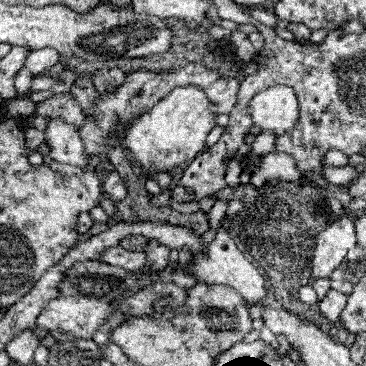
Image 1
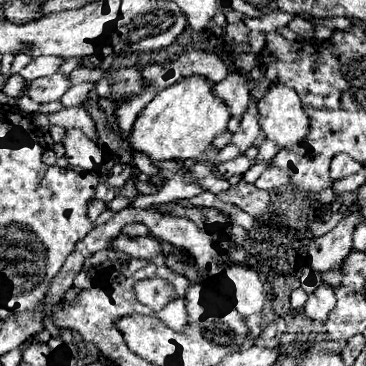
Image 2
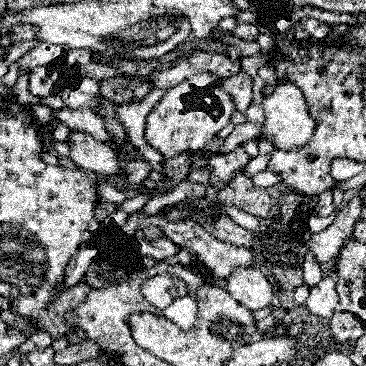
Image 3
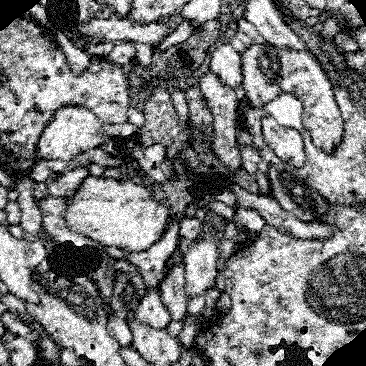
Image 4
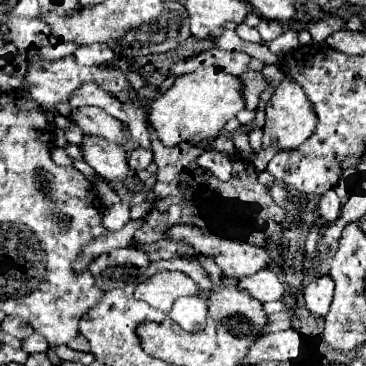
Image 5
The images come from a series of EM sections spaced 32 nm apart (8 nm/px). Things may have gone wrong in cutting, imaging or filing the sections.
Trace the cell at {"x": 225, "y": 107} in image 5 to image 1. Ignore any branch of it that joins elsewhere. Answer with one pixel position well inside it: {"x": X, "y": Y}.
{"x": 175, "y": 132}

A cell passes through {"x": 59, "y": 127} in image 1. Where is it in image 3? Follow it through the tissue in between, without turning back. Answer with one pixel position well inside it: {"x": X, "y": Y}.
{"x": 88, "y": 153}

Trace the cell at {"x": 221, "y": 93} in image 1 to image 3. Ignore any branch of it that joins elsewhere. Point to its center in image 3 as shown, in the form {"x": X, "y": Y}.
{"x": 241, "y": 86}

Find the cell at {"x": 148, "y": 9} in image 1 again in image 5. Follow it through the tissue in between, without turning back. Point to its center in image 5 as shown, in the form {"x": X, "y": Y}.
{"x": 209, "y": 8}

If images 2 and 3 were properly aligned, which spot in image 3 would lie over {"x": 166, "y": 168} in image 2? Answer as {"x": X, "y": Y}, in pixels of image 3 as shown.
{"x": 176, "y": 168}

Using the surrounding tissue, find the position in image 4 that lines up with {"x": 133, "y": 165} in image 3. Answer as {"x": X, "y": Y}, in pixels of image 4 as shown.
{"x": 192, "y": 235}

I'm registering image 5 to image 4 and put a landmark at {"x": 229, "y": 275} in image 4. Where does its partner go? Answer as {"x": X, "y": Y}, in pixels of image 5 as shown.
{"x": 77, "y": 175}

